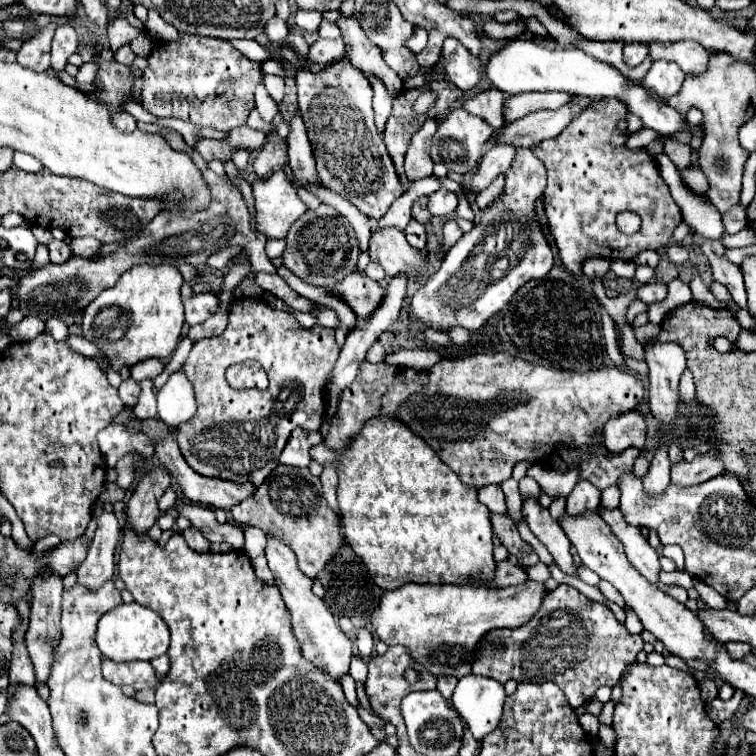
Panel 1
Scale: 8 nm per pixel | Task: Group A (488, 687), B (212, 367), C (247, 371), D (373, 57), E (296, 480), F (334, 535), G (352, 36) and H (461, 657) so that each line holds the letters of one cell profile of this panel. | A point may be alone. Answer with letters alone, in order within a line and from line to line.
A
B
C
D G
E F
H

